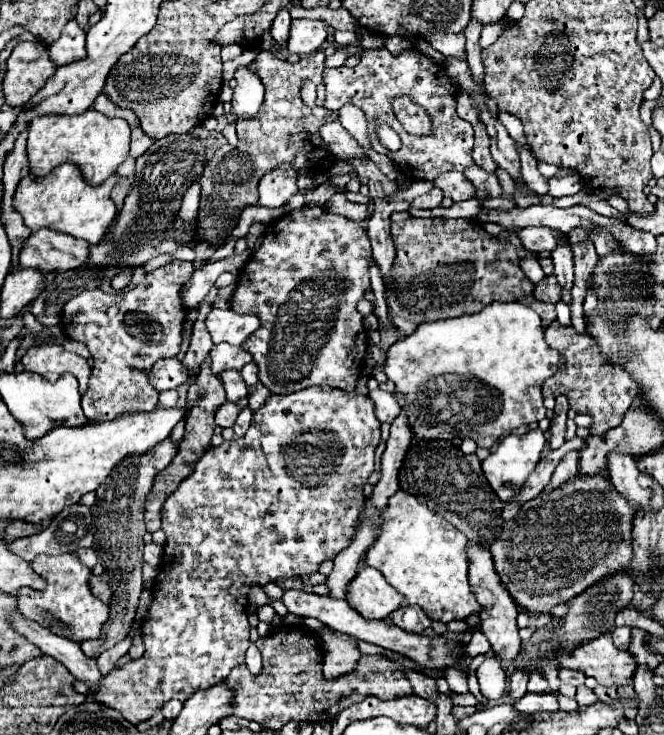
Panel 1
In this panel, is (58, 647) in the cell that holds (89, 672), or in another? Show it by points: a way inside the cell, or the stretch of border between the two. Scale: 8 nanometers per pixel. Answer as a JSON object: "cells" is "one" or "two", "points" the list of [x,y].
{"cells":"one","points":[[73,659]]}

